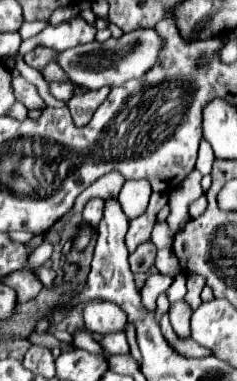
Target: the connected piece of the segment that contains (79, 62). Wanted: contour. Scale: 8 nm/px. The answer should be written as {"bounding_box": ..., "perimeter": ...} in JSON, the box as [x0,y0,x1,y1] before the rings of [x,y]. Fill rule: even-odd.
{"bounding_box":[57,29,161,91],"perimeter":[[[141,29],[141,31],[125,33],[117,41],[111,37],[103,45],[93,41],[93,43],[85,43],[85,45],[77,45],[73,49],[61,51],[57,55],[57,65],[65,71],[67,79],[73,85],[95,91],[95,89],[101,89],[103,85],[115,87],[125,83],[127,79],[133,79],[133,77],[139,79],[141,75],[145,75],[145,71],[149,71],[149,67],[153,67],[153,63],[157,61],[159,49],[161,49],[161,37],[157,37],[153,29]]]}

